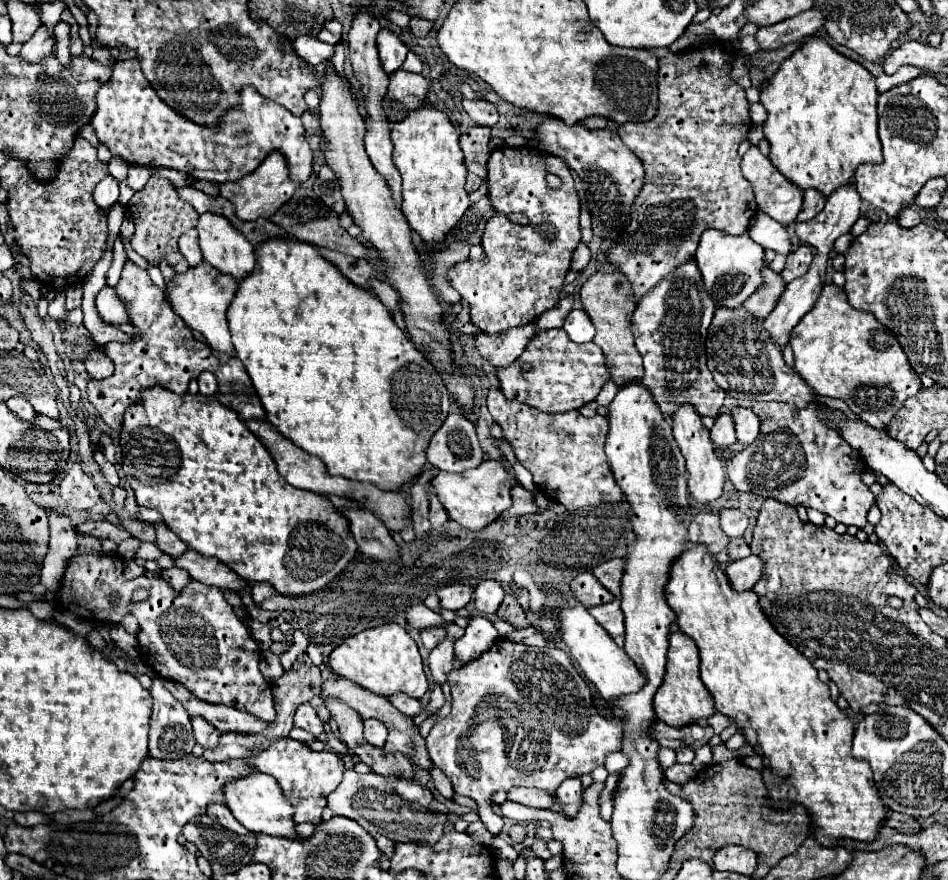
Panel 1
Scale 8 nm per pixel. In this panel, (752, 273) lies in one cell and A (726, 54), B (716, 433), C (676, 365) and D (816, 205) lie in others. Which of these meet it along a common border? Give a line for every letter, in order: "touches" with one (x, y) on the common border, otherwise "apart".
A: touches (716, 229)
B: apart
C: touches (703, 283)
D: apart

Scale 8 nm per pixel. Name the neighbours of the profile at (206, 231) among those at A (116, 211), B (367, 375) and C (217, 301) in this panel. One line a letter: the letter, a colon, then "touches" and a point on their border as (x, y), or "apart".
A: apart
B: touches (254, 265)
C: touches (221, 271)

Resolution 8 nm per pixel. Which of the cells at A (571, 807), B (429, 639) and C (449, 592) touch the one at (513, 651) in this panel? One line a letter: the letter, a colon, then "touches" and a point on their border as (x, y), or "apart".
A: touches (563, 780)
B: apart
C: apart

